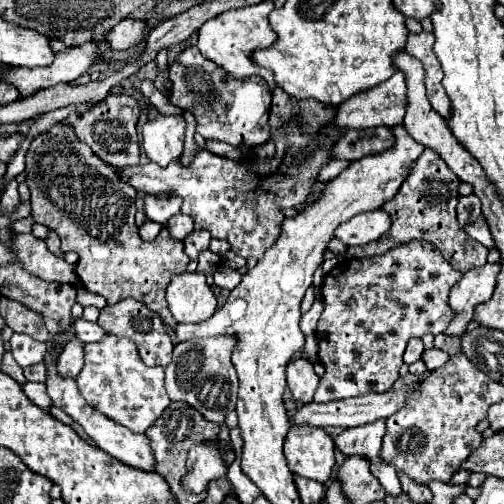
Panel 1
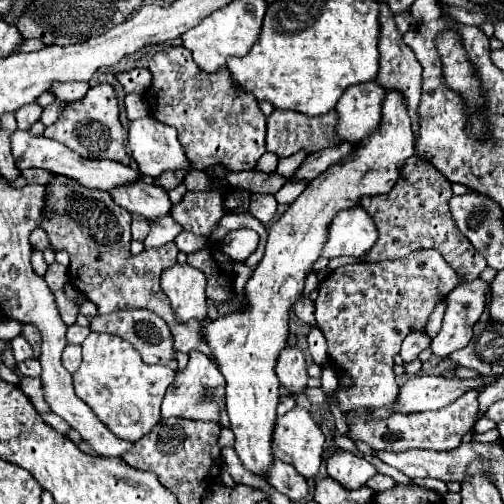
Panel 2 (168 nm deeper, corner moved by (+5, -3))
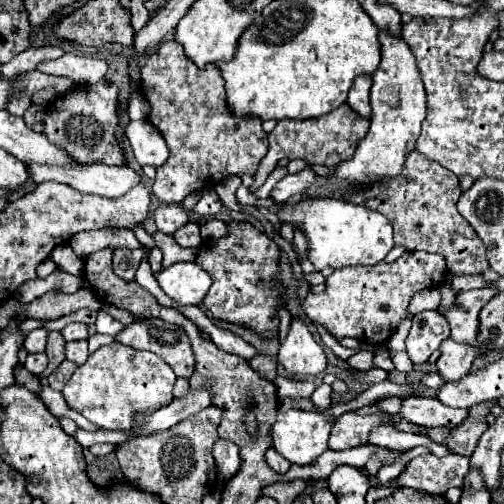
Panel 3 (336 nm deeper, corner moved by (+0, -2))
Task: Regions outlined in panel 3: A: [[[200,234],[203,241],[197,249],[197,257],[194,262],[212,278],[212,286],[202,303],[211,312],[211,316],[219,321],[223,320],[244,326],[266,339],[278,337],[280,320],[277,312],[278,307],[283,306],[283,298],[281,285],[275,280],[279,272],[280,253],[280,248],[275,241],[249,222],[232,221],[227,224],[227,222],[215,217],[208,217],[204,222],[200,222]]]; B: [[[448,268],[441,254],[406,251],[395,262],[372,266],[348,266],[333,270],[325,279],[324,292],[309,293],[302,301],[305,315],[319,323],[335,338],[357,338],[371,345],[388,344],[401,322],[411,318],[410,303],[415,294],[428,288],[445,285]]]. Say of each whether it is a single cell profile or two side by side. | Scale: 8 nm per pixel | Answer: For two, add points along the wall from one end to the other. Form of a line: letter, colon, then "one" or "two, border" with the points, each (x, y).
A: two, border (228, 224), (227, 232), (221, 237), (203, 240)
B: one

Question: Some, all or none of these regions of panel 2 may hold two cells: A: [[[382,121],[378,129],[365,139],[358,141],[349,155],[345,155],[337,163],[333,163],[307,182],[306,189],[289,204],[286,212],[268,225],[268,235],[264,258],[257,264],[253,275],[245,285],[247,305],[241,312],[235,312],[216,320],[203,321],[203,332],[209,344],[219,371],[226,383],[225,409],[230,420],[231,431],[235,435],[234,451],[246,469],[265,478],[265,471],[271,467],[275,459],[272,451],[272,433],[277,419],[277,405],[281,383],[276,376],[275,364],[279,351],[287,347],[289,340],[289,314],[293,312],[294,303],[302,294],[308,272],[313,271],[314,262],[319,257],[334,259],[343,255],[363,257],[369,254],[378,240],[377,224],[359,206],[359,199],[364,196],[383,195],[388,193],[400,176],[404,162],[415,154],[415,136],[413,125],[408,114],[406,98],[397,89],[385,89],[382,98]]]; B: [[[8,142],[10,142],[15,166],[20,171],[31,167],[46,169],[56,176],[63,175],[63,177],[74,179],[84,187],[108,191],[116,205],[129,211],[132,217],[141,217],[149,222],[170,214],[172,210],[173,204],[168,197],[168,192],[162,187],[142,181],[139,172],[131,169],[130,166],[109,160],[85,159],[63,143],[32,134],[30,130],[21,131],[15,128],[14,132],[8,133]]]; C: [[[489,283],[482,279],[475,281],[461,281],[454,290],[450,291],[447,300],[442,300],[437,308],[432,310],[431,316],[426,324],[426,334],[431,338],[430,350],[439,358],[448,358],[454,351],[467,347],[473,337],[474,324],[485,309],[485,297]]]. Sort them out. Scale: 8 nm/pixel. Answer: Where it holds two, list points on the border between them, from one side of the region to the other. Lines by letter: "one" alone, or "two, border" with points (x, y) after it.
A: two, border (358, 205), (341, 209), (330, 220), (326, 231), (326, 240), (319, 252), (320, 256)
B: two, border (140, 178), (128, 184), (116, 186), (108, 191)
C: two, border (447, 300), (439, 330), (431, 338)

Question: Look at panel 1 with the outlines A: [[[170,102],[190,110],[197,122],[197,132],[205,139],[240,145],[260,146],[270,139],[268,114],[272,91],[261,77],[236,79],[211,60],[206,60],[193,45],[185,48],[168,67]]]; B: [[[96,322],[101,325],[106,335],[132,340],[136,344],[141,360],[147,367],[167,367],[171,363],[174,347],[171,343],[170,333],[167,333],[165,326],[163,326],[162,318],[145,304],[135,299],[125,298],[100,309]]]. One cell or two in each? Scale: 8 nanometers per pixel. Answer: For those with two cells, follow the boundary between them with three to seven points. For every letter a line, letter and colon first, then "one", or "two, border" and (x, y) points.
A: one
B: one

